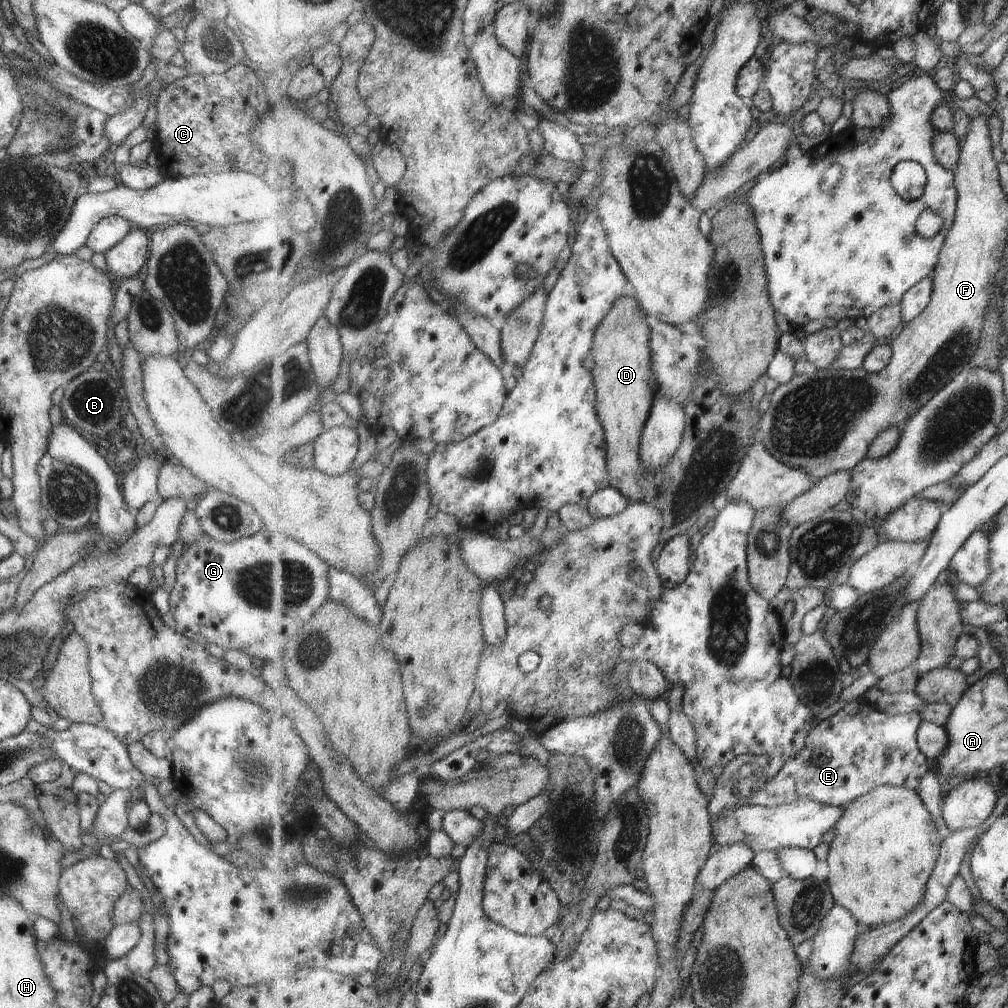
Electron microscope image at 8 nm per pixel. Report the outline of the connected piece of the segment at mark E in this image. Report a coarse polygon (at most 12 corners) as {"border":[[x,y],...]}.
{"border":[[851,701],[747,798],[739,755],[718,776],[713,820],[801,799],[843,807],[879,785],[916,791],[932,762],[918,712]]}

